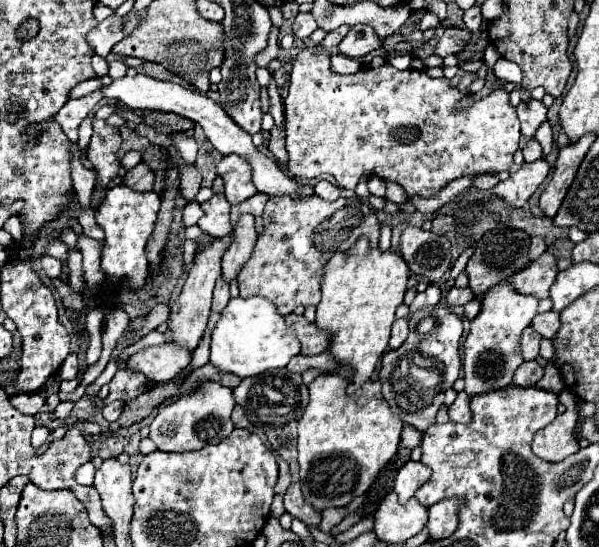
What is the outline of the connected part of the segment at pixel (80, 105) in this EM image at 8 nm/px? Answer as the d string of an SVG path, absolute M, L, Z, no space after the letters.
M98 88L96 92L88 94L88 96L82 96L82 98L76 98L76 100L68 100L64 104L64 108L56 114L56 122L62 124L64 128L64 134L68 136L70 142L78 142L78 126L80 122L90 114L90 110L94 110L100 102L104 100L102 96L102 88Z

